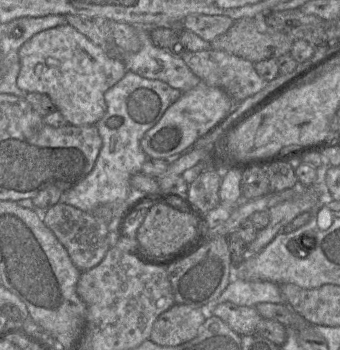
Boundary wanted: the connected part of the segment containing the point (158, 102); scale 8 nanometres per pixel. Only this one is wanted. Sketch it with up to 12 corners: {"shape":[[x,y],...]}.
{"shape":[[126,71],[104,94],[93,169],[59,202],[125,200],[141,139],[181,94]]}

